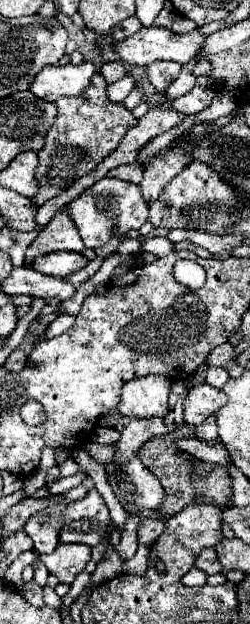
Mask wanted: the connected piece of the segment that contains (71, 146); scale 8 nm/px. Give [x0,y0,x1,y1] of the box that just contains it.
[32,74,138,206]

